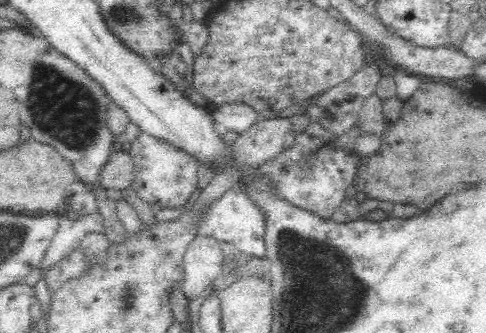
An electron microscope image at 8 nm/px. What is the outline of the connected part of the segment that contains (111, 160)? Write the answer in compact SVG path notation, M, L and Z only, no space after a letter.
M117 146L98 173L98 182L104 189L126 190L131 188L134 171L135 166L130 155L126 153L124 147Z

